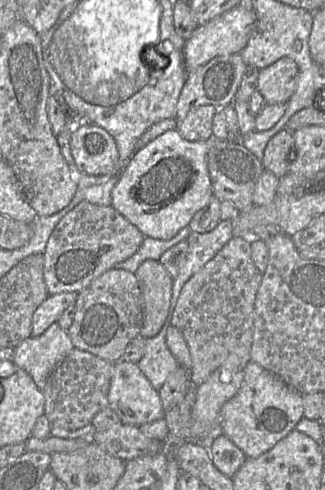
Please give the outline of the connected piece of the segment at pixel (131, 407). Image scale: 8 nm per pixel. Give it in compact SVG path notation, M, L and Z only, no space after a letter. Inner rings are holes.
M125 360L114 363L108 392L108 407L118 415L123 424L137 427L164 417L159 391L152 387L136 363Z

